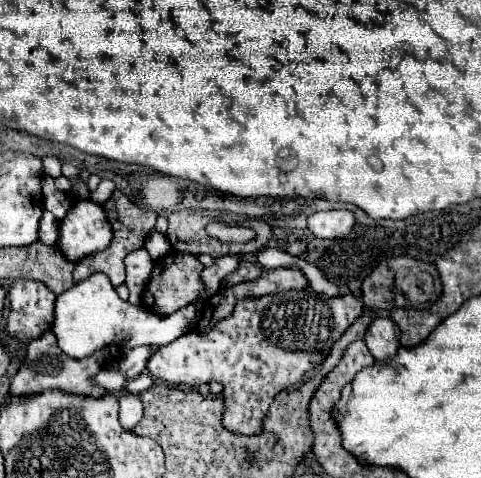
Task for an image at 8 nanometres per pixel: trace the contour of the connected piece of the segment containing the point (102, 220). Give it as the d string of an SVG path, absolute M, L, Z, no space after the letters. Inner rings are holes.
M79 200L59 224L57 246L71 262L107 248L111 240L113 230L105 210L91 200Z

